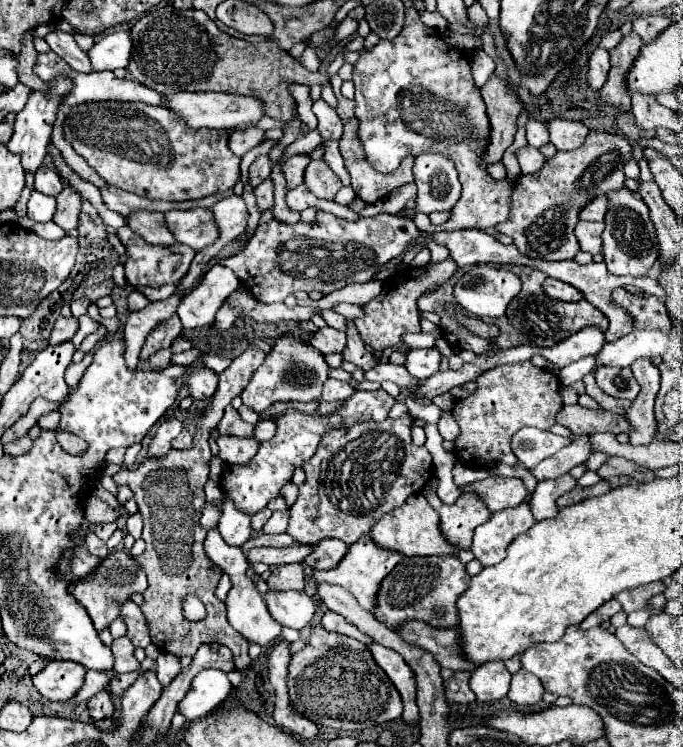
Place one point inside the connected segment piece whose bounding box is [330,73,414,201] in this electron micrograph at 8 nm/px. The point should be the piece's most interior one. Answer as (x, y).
(369, 184)

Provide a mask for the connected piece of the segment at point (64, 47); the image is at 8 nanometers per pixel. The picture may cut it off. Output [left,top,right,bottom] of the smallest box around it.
[46,31,90,73]

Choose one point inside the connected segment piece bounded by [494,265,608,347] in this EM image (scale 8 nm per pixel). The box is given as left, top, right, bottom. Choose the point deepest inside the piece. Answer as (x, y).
(532, 318)

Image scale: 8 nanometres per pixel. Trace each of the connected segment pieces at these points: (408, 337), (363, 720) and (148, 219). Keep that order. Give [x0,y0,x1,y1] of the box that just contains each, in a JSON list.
[[402,333,436,349],[286,627,402,731],[128,211,176,245]]

